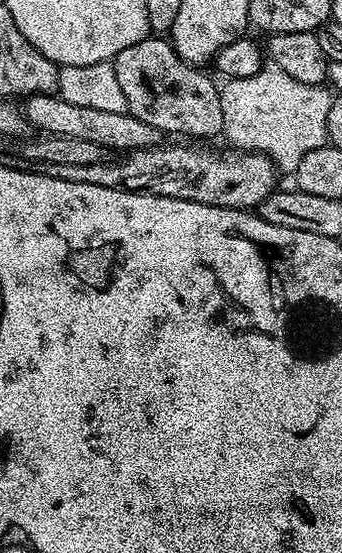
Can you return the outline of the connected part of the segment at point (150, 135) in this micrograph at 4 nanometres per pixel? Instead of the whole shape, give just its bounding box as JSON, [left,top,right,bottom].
[21,94,165,154]

